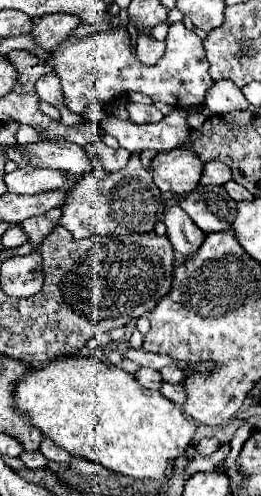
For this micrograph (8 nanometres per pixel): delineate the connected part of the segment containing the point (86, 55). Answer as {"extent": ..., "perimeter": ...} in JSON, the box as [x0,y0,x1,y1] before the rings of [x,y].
{"extent":[49,23,213,115],"perimeter":[[[173,23],[169,27],[169,35],[165,39],[165,53],[163,57],[155,63],[155,65],[145,65],[137,59],[135,51],[133,51],[133,43],[131,43],[131,35],[123,25],[117,25],[115,31],[99,31],[99,33],[91,33],[87,37],[71,37],[67,43],[63,43],[63,47],[57,47],[53,51],[53,59],[49,59],[53,71],[59,75],[61,79],[61,89],[63,89],[63,103],[71,113],[83,115],[89,105],[93,101],[101,101],[105,105],[113,103],[117,97],[121,95],[129,95],[129,93],[143,93],[149,95],[153,99],[153,103],[163,101],[171,107],[201,107],[205,103],[205,93],[207,89],[213,85],[211,77],[207,75],[209,63],[205,59],[205,49],[203,49],[203,41],[189,29],[185,29],[183,23]]]}

